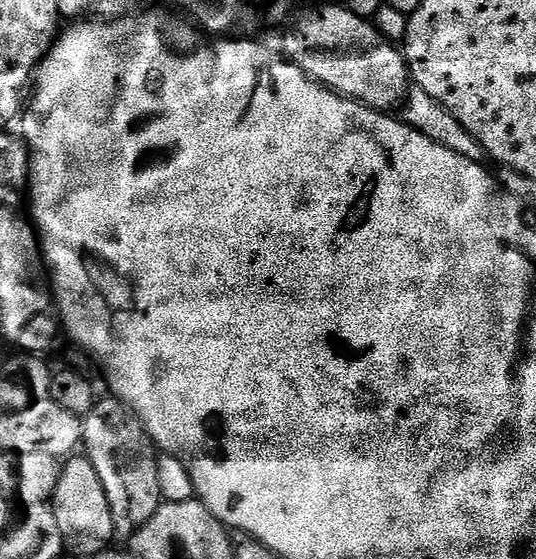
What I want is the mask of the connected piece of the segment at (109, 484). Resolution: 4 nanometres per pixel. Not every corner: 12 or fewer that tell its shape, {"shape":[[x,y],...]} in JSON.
{"shape":[[122,402],[83,418],[116,535],[136,534],[163,502],[160,455]]}

